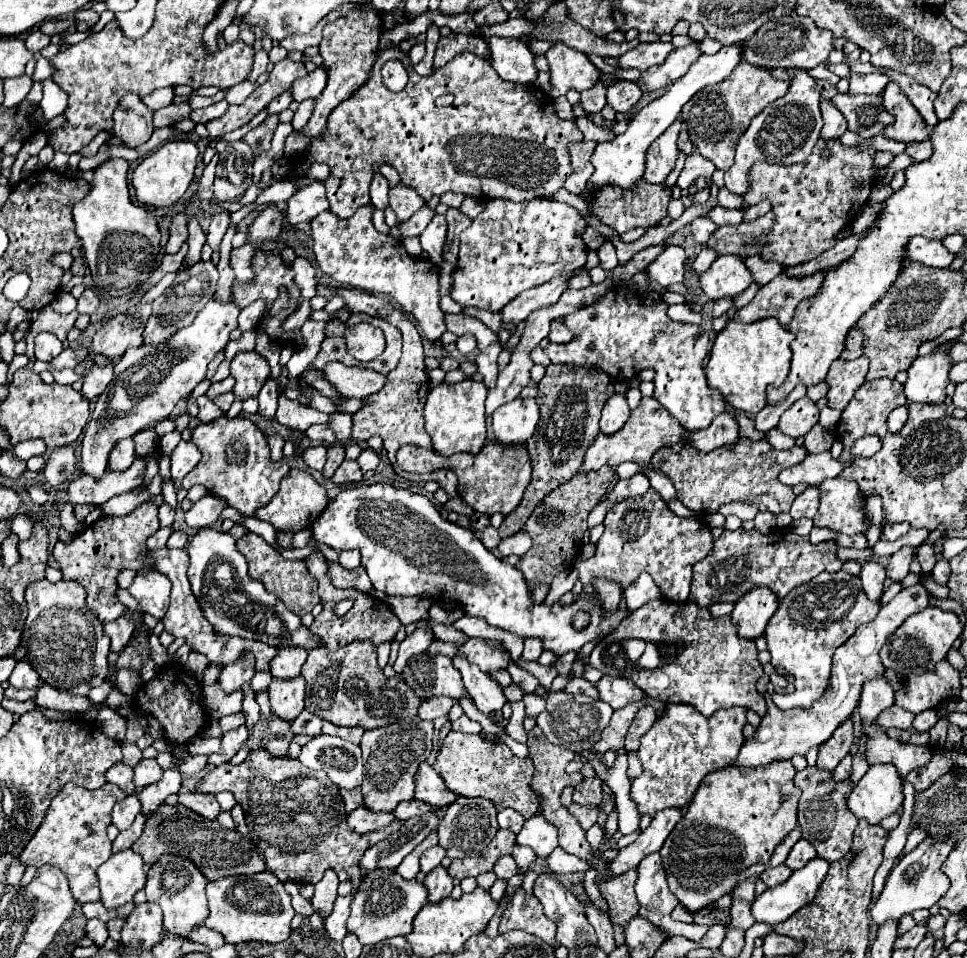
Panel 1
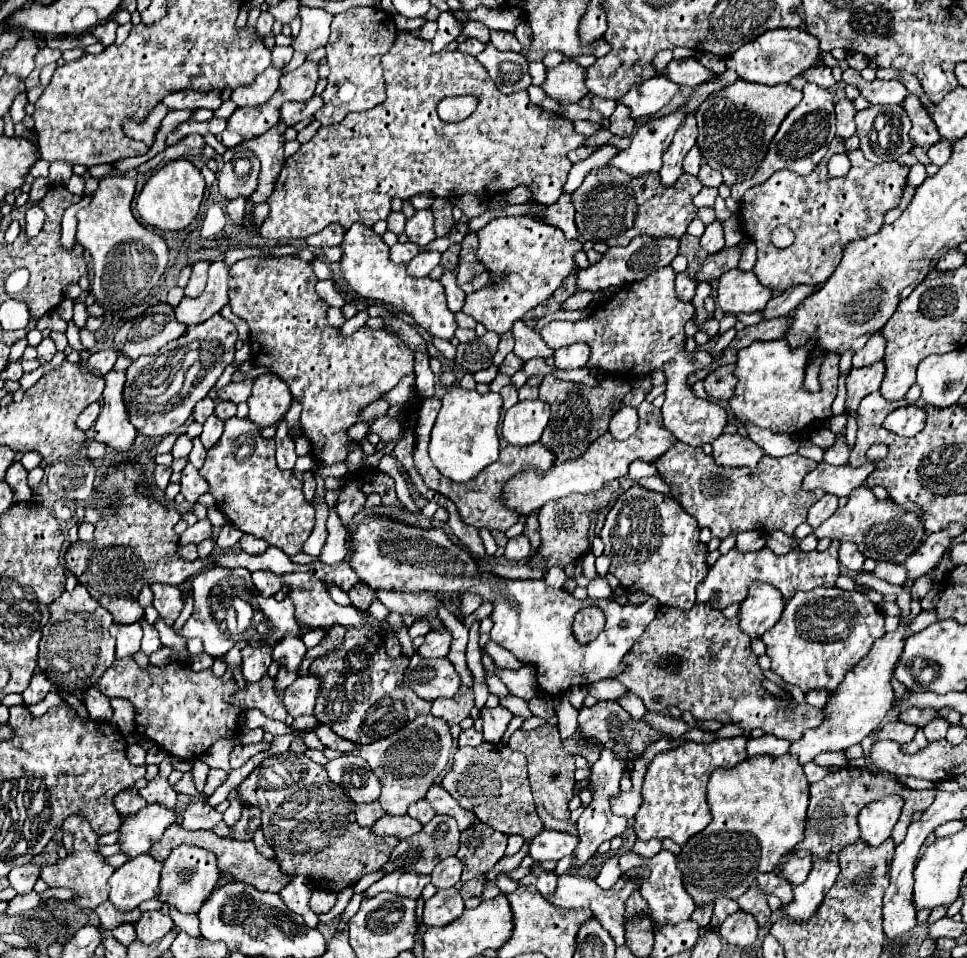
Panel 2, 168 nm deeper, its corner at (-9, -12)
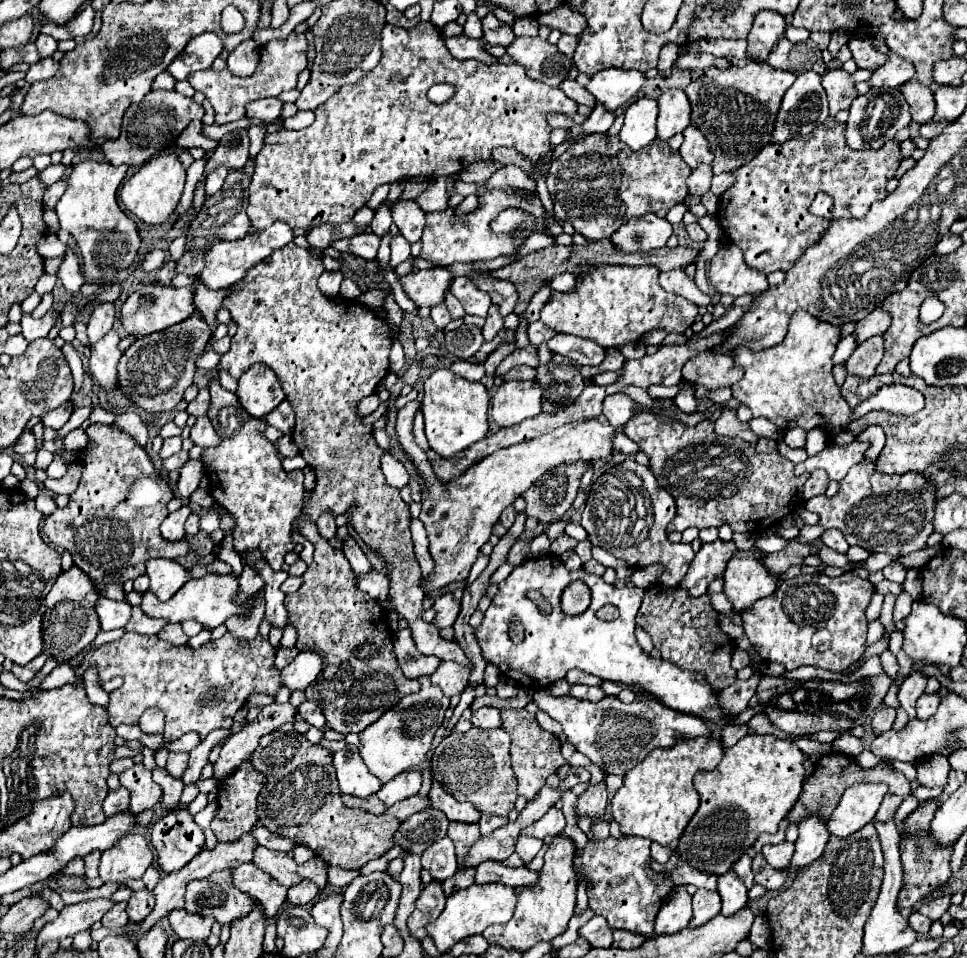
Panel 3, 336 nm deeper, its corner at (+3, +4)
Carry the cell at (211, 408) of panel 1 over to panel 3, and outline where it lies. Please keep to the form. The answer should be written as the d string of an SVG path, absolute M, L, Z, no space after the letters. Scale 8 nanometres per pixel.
M200 416L198 418L196 426L190 432L190 438L194 440L196 446L202 446L202 448L210 448L210 446L220 444L220 438L218 438L212 422L208 420L208 416Z

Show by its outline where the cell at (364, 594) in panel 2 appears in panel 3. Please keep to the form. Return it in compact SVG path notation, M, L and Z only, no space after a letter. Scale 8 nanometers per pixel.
M300 522L300 528L304 528L306 540L314 544L314 562L308 566L304 578L304 588L300 588L294 594L288 594L284 604L288 610L288 624L296 628L298 634L298 650L312 650L322 656L324 660L324 670L320 676L306 688L308 700L314 700L316 704L322 706L324 716L328 720L328 726L336 732L348 734L356 732L360 734L366 730L372 722L376 722L386 710L396 706L400 698L406 694L418 692L420 682L418 680L408 680L400 666L396 664L396 656L392 652L392 630L388 626L388 616L382 610L380 602L370 598L368 594L360 592L356 588L354 572L348 568L348 560L344 560L342 550L334 550L318 532L316 524L304 524Z

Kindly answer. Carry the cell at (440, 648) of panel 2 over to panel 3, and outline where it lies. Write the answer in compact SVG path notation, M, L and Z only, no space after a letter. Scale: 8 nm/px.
M444 594L442 598L438 598L434 602L434 610L436 610L436 622L434 622L434 626L446 628L446 626L452 626L454 620L458 618L460 602L456 602L452 594Z

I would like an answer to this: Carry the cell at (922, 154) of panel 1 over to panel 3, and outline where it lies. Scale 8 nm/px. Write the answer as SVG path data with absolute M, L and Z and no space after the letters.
M930 120L930 122L926 122L926 124L922 124L922 126L920 126L920 136L922 136L922 138L932 140L932 138L940 136L940 132L942 132L946 126L948 126L948 120L940 120L940 122Z

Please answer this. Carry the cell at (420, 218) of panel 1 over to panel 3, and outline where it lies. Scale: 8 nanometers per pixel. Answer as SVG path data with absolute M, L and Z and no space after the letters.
M358 234L354 238L336 240L332 246L344 254L354 254L364 260L374 260L378 252L378 242L380 238L376 238L374 234Z

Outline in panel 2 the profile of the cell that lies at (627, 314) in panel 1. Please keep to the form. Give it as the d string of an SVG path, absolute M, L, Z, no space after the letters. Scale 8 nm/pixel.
M660 268L652 276L632 282L618 290L608 302L598 306L586 320L578 322L550 322L540 330L540 336L550 348L570 346L584 342L590 346L590 370L616 374L616 376L644 376L654 370L666 374L666 402L664 402L664 426L684 444L704 446L714 442L728 422L728 414L716 402L698 398L688 384L688 378L702 368L708 368L714 360L710 352L688 352L684 348L684 324L694 316L694 306L682 302L674 294L676 272Z

